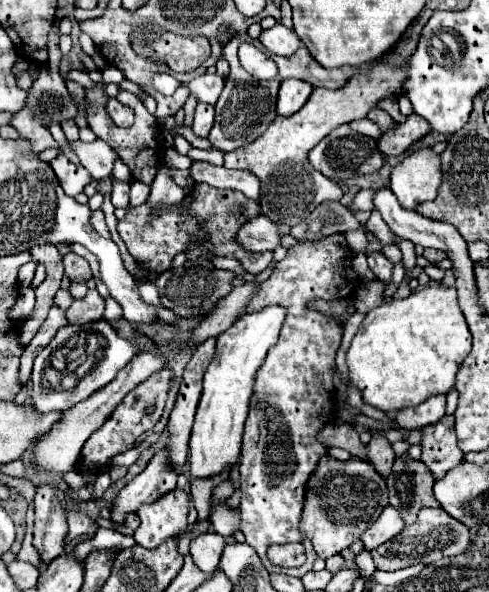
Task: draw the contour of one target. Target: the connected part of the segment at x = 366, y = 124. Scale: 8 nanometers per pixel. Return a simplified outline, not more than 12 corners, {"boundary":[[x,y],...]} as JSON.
{"boundary":[[353,120],[349,126],[357,132],[379,138],[379,130],[371,120]]}

